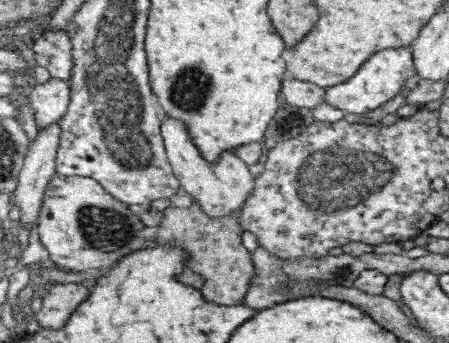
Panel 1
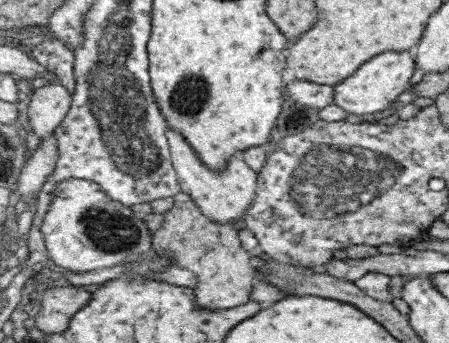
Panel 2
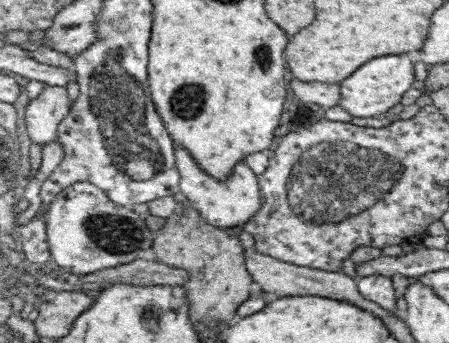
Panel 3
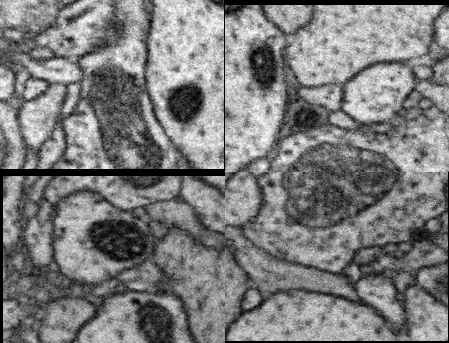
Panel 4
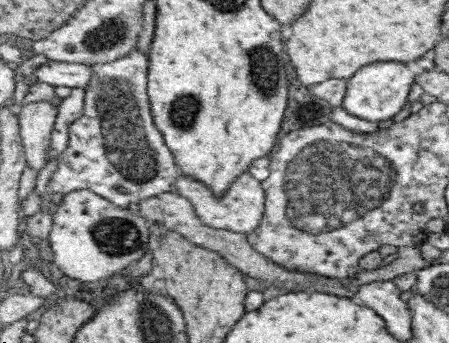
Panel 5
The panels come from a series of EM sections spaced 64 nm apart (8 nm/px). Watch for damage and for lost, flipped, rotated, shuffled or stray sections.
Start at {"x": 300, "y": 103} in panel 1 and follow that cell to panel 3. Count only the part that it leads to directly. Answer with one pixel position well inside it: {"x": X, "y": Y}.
{"x": 327, "y": 95}

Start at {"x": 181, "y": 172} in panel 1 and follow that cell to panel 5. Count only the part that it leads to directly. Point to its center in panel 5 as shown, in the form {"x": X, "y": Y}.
{"x": 242, "y": 209}

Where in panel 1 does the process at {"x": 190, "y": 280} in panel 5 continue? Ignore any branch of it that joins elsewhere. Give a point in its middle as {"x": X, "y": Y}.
{"x": 214, "y": 246}

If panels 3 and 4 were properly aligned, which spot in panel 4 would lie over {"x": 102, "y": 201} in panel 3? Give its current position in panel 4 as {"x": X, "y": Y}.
{"x": 105, "y": 205}

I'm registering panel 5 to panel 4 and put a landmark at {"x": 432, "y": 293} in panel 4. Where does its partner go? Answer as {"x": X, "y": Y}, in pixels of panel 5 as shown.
{"x": 434, "y": 296}

